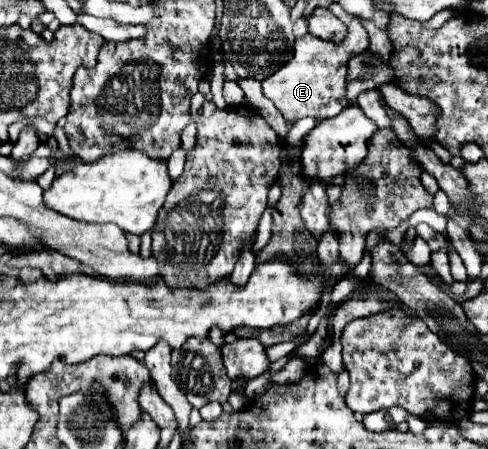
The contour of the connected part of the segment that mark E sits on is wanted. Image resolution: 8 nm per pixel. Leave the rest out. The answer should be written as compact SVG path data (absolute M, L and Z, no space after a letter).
M353 19L349 23L349 33L341 41L319 39L307 33L305 37L297 39L293 59L287 61L273 75L263 79L263 93L275 103L279 113L289 121L297 121L301 117L315 117L315 119L333 117L349 105L345 99L347 63L353 55L367 51L367 47L369 35L359 19Z

